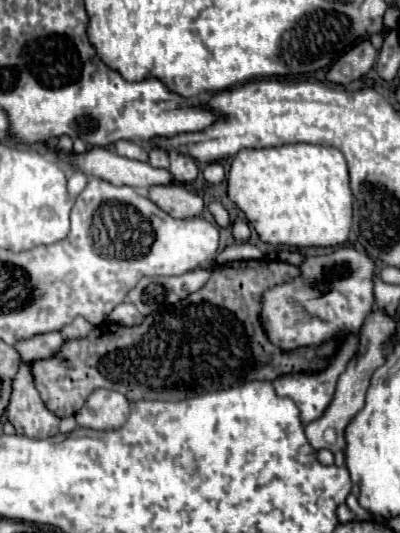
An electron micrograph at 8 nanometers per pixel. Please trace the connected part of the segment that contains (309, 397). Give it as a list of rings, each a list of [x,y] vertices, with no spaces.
[[[356,336],[348,338],[348,340],[338,348],[336,356],[332,358],[332,362],[330,362],[322,372],[318,372],[318,374],[284,374],[284,376],[278,376],[278,378],[272,382],[278,396],[286,396],[286,398],[294,400],[294,404],[296,404],[298,410],[300,410],[300,418],[302,418],[302,424],[304,424],[304,426],[322,416],[322,412],[326,410],[326,406],[328,406],[330,400],[332,400],[336,380],[338,380],[338,376],[344,372],[344,368],[346,368],[348,360],[352,358],[354,352],[356,352]]]

